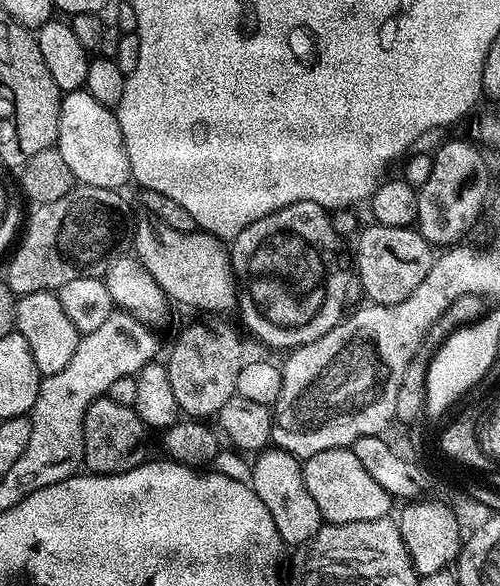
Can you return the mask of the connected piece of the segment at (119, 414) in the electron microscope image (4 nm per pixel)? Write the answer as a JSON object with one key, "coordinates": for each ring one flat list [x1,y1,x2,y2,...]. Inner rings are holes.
{"coordinates":[[106,395,98,397,85,411,83,420,83,465,90,472,97,474,127,473,133,467,142,465,144,461,148,460,147,436,149,436,149,430,143,420,135,414,132,406,113,403,113,399,109,399]]}

